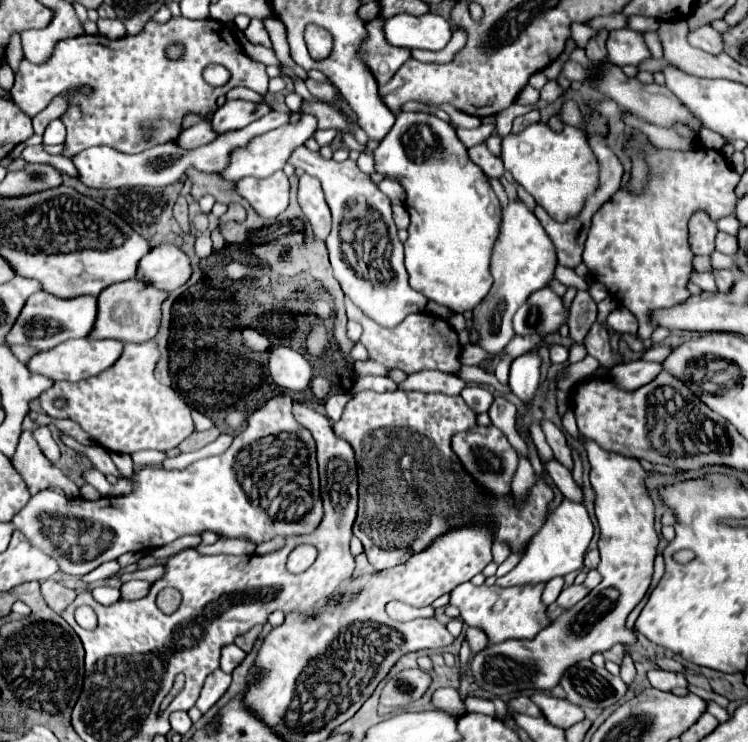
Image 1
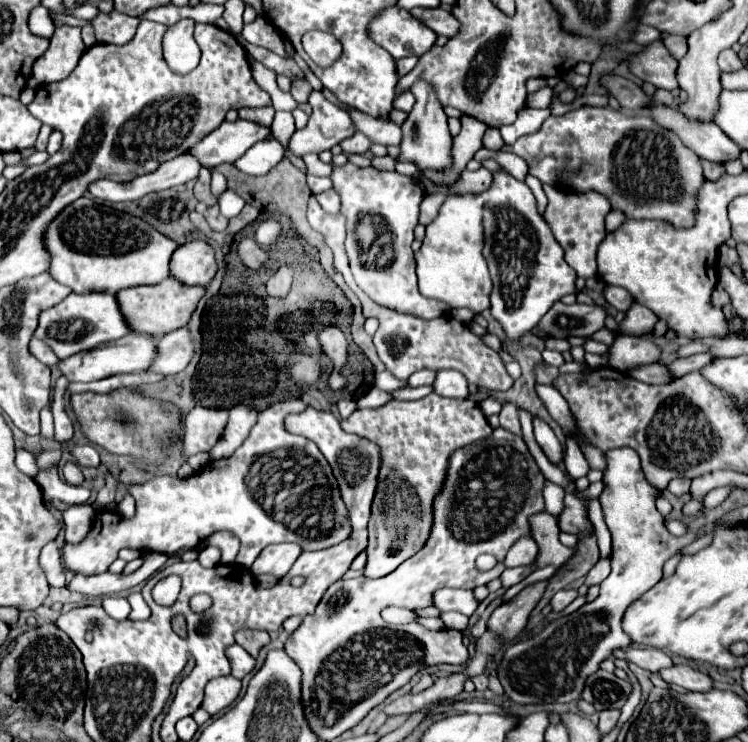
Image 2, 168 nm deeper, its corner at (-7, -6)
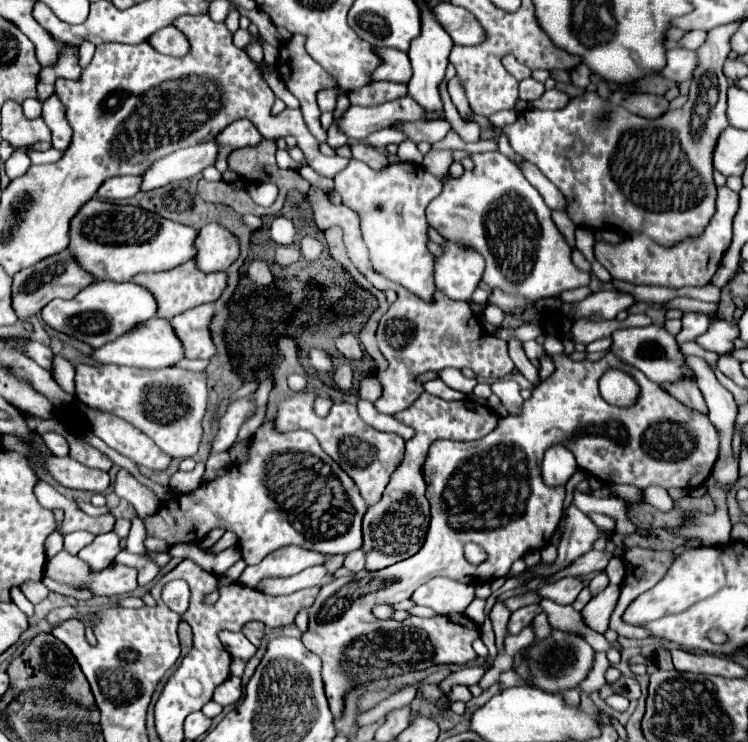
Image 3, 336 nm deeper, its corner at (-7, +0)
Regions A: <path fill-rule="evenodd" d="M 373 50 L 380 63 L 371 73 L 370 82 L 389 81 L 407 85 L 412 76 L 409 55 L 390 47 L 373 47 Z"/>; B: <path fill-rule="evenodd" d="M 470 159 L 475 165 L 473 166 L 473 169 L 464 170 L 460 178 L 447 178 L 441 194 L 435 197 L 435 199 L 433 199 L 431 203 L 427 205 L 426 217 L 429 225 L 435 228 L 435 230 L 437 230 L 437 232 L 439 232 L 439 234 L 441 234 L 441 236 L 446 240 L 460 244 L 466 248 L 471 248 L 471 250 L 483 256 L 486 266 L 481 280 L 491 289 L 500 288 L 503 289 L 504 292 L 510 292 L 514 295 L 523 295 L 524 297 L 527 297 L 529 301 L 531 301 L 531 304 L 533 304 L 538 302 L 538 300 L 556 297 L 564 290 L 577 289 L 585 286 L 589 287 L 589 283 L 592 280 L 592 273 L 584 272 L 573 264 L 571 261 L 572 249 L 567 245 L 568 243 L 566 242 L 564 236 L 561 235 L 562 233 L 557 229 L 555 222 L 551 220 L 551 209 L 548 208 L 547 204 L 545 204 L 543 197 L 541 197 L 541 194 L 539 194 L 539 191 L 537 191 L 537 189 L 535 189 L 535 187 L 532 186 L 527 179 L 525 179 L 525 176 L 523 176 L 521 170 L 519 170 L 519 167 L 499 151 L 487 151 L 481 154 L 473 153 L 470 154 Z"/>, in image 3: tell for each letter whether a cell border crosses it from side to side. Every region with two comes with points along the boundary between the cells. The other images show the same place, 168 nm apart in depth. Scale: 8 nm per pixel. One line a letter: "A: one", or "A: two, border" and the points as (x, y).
A: one
B: one

